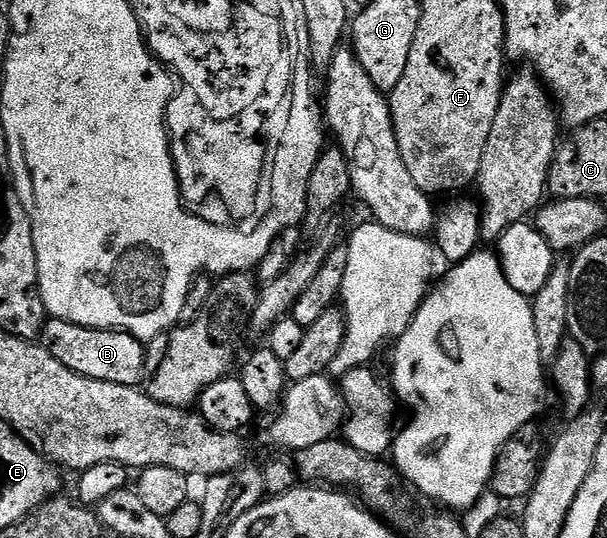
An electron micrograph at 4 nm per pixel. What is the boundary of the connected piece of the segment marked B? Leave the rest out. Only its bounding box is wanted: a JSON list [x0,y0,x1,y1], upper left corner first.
[42,317,145,386]

